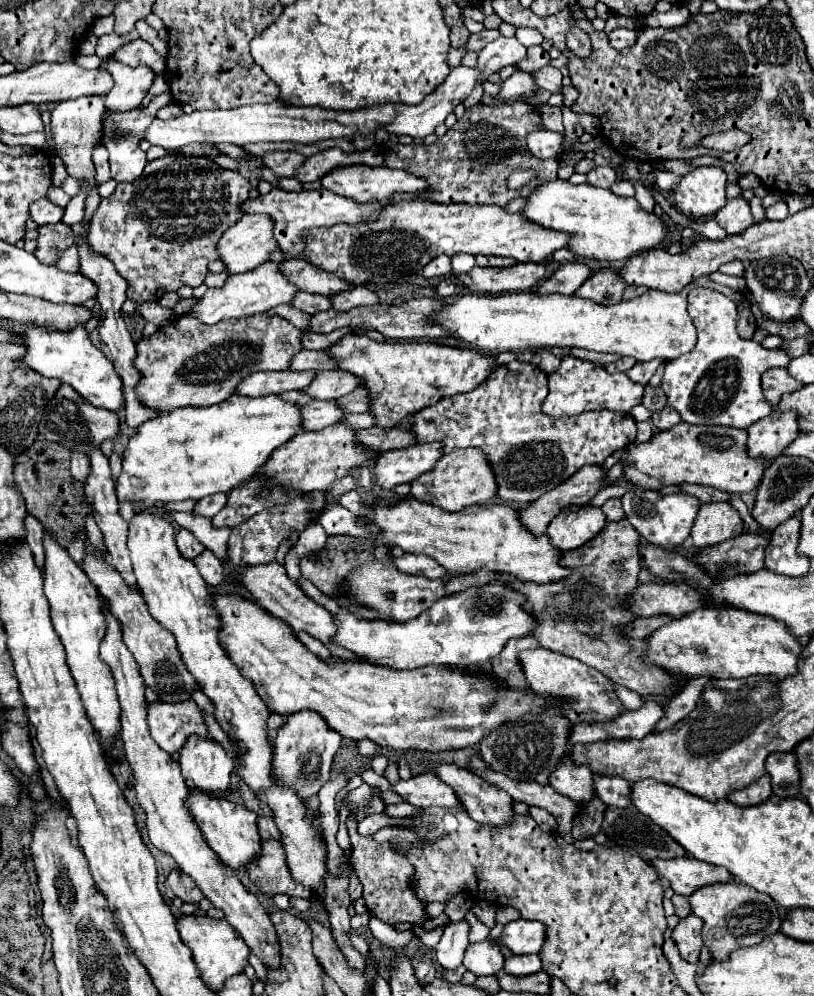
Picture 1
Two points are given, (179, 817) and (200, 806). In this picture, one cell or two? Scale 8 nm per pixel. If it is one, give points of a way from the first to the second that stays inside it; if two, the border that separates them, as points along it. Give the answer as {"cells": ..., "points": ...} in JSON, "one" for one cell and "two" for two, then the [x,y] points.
{"cells":"two","points":[[190,788],[187,805],[192,816],[195,818],[195,823],[197,823],[201,830],[203,839],[205,839],[207,845],[213,849],[219,858]]}

